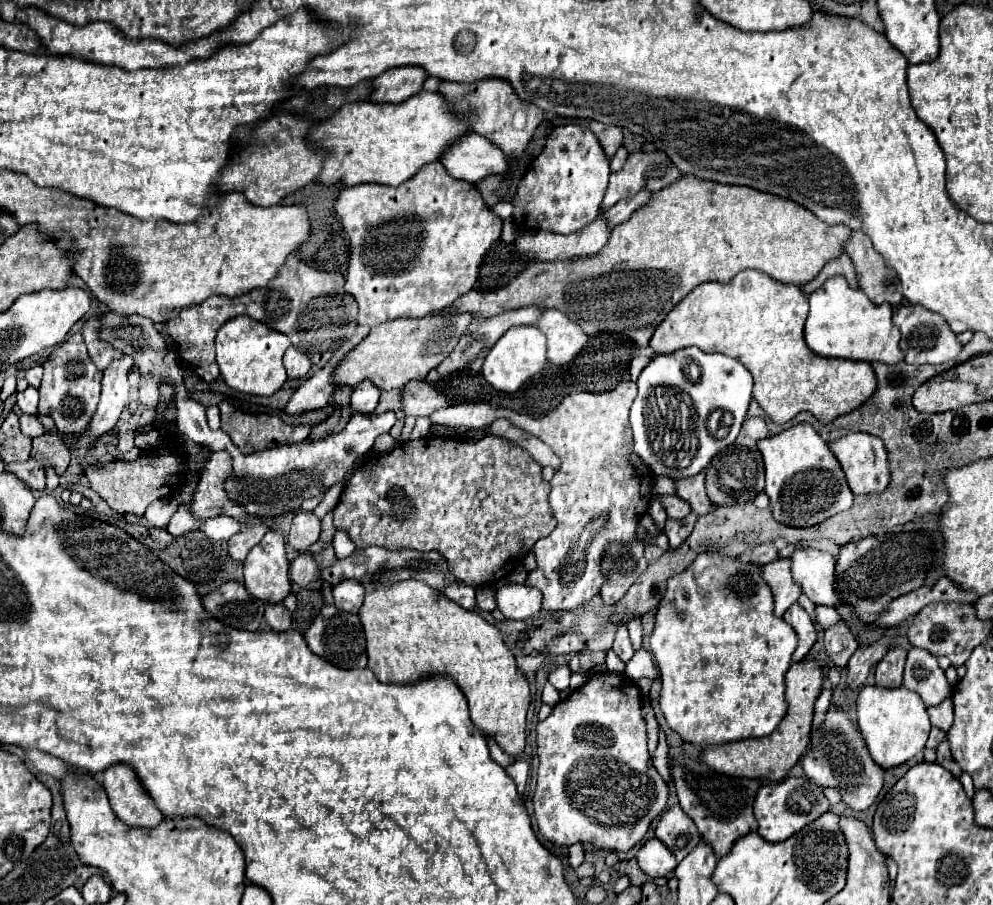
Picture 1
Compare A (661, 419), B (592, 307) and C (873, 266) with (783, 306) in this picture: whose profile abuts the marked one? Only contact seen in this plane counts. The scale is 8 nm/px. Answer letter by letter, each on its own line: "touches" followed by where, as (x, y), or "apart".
A: touches (716, 352)
B: touches (721, 282)
C: apart

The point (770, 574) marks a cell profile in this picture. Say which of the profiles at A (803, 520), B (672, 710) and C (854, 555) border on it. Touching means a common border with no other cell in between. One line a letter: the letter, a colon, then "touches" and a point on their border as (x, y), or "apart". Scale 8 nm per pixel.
A: apart
B: touches (771, 593)
C: apart

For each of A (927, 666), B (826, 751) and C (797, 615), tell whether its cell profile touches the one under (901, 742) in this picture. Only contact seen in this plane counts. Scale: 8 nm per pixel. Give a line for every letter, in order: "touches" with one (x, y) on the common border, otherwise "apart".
A: touches (915, 693)
B: touches (868, 749)
C: apart

